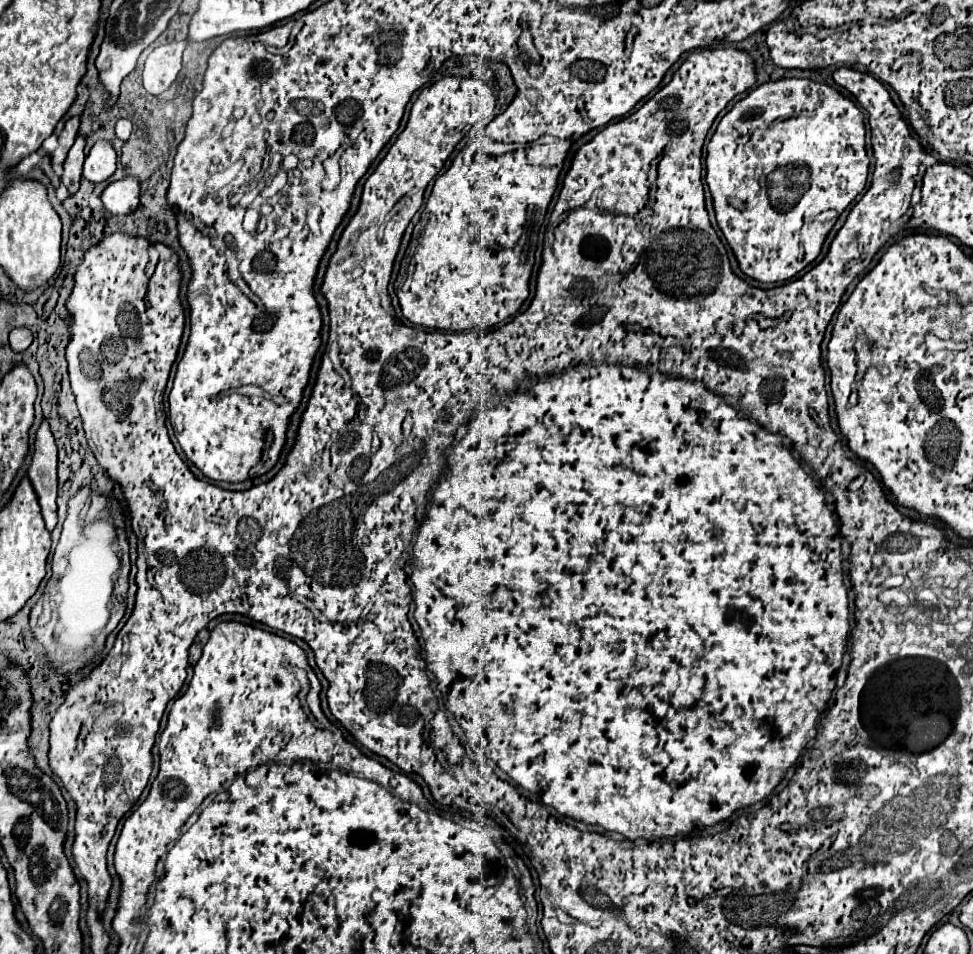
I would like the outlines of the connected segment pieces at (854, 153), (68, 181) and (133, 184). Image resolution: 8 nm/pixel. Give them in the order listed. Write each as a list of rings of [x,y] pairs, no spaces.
[[[791,78],[791,80],[775,80],[775,82],[767,82],[759,88],[755,88],[751,94],[747,94],[743,100],[739,100],[731,112],[727,112],[711,142],[707,144],[707,186],[713,198],[713,208],[715,208],[715,218],[717,224],[723,232],[723,236],[727,238],[739,268],[745,276],[763,282],[763,284],[775,284],[775,282],[787,282],[791,280],[795,274],[799,274],[805,266],[809,266],[821,252],[821,246],[833,226],[833,222],[819,222],[815,220],[817,214],[825,212],[825,210],[837,210],[839,214],[859,196],[859,192],[865,188],[867,184],[867,174],[869,174],[869,158],[865,152],[865,122],[863,122],[863,112],[849,100],[845,98],[841,92],[837,92],[835,88],[827,86],[827,84],[817,84],[813,80],[803,80],[803,78]]]
[[[79,136],[73,144],[73,148],[69,150],[67,154],[67,160],[63,164],[63,174],[61,174],[61,182],[65,184],[69,196],[73,196],[77,190],[79,190],[79,180],[81,180],[81,172],[83,172],[83,160],[85,160],[85,154],[83,154],[83,148],[85,148],[85,138]]]
[[[127,176],[123,180],[111,182],[105,188],[101,200],[111,214],[131,214],[139,206],[139,192],[141,192],[139,186],[141,184],[135,176]]]

